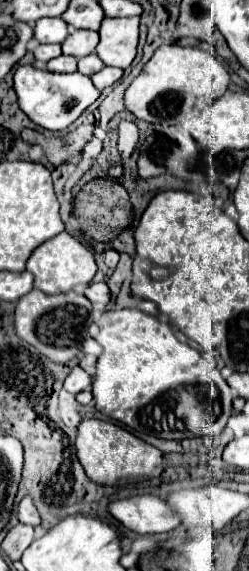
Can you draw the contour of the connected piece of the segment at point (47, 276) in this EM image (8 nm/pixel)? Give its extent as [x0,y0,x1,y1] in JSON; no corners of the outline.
[27,232,97,294]

